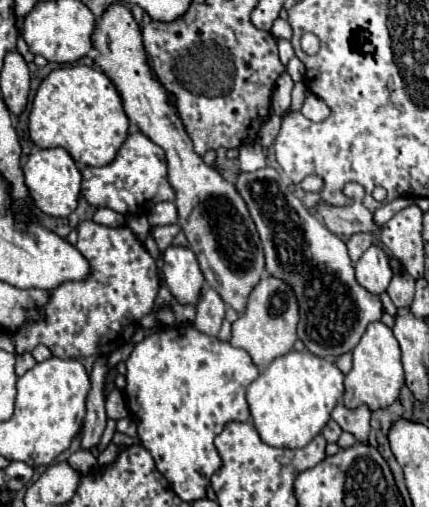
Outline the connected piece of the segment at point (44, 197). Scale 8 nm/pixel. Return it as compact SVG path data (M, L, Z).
M63 148L35 150L23 166L25 186L33 198L33 204L49 216L69 216L77 208L81 194L81 172L75 166L75 160Z

